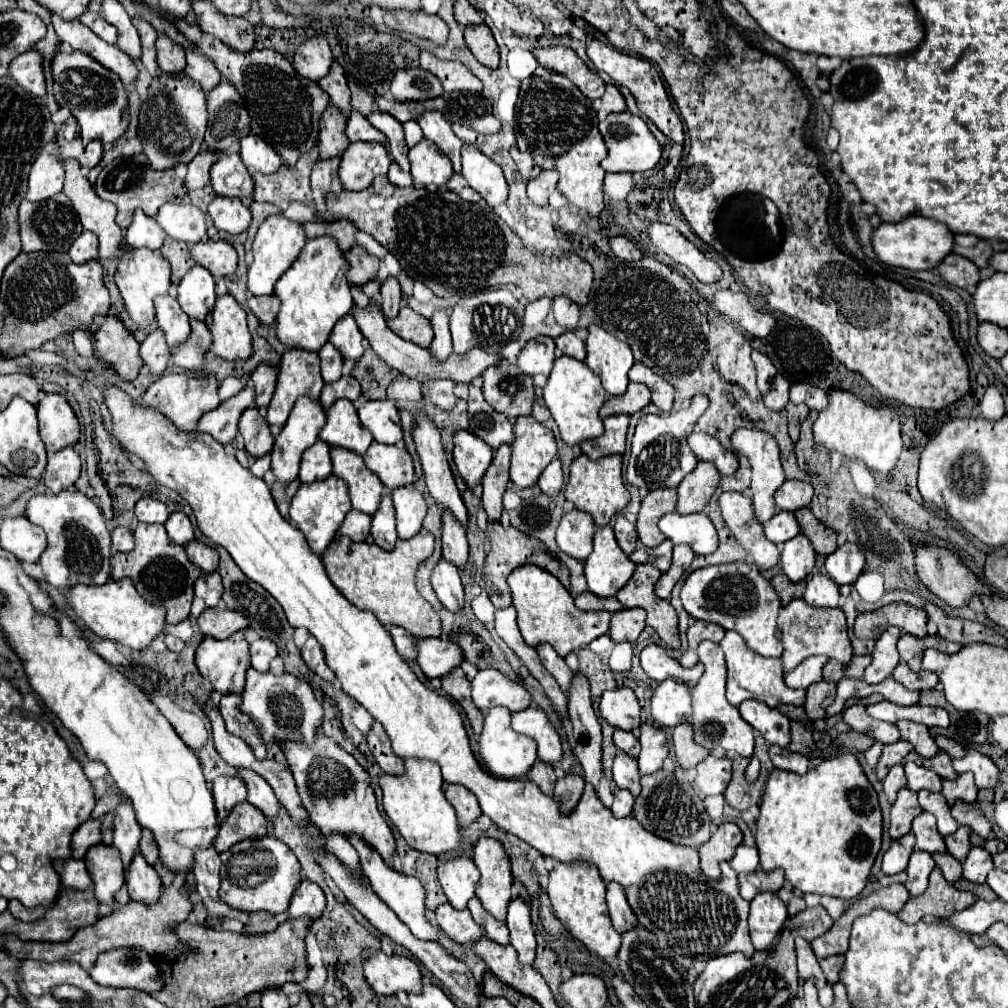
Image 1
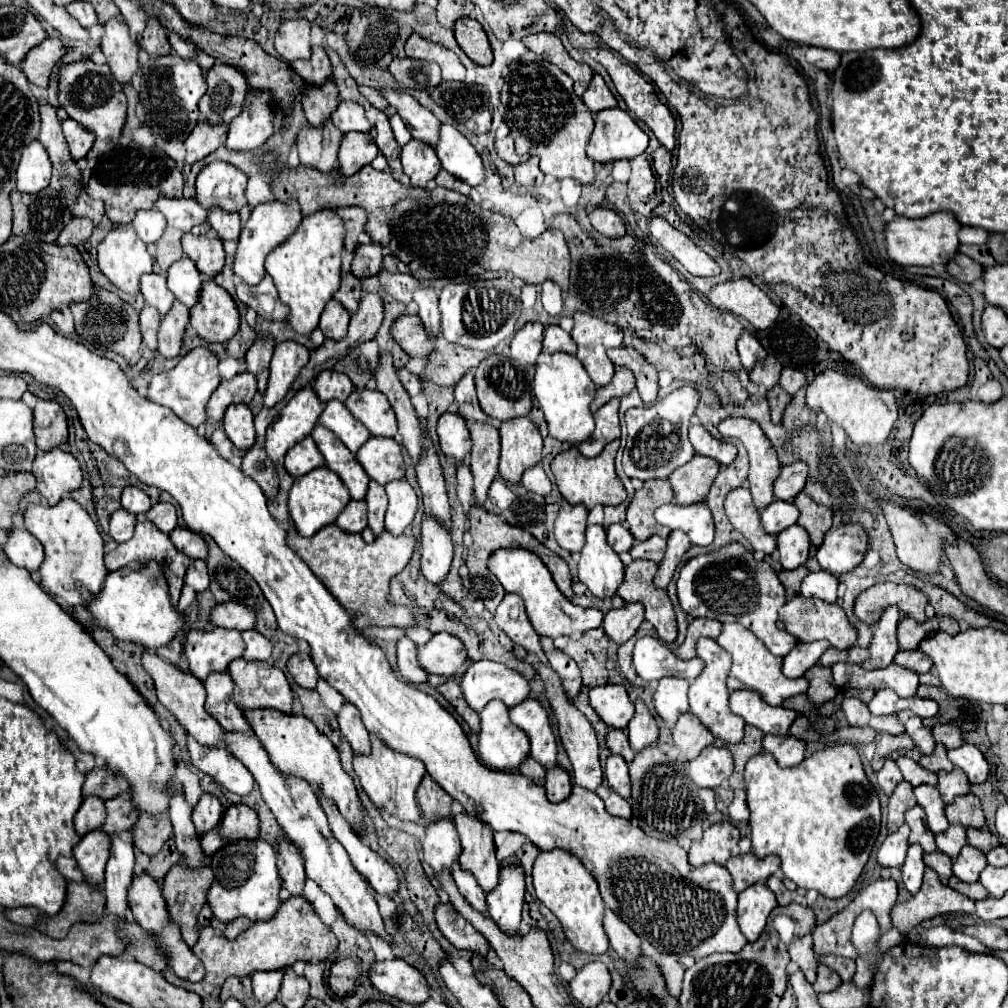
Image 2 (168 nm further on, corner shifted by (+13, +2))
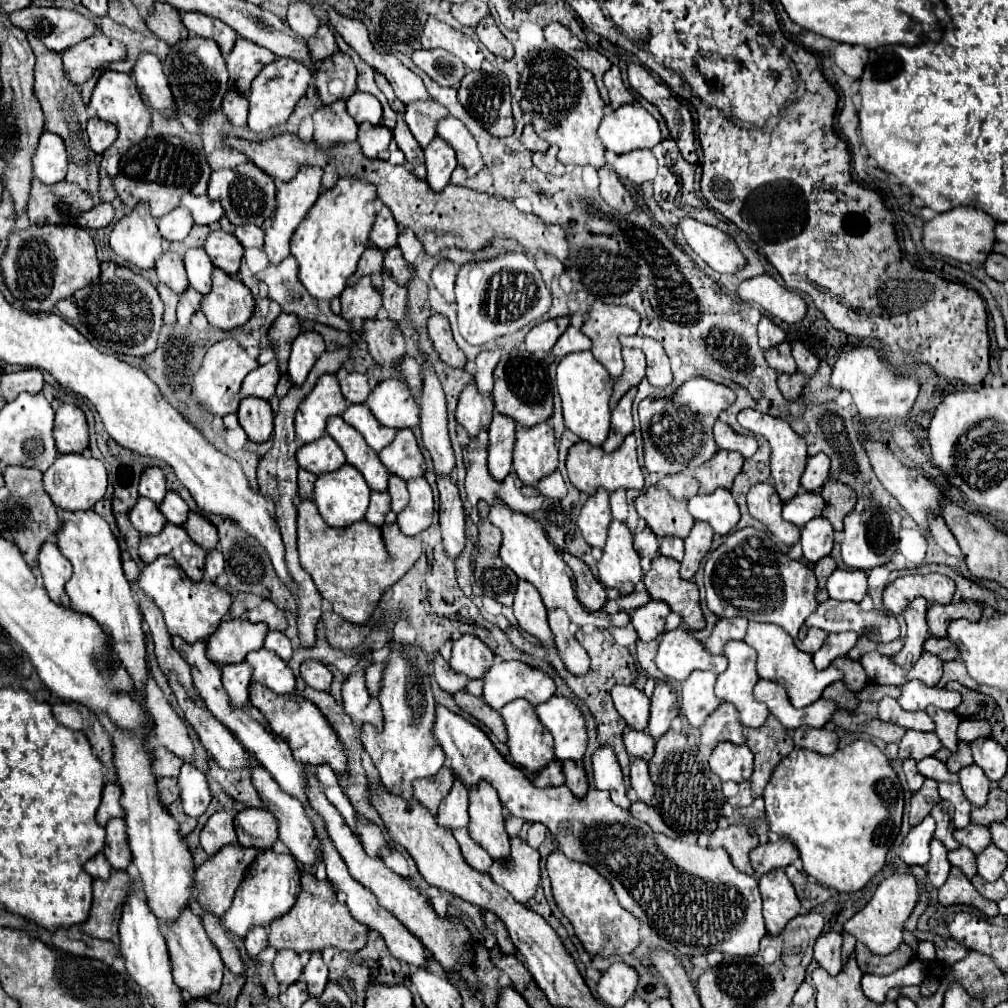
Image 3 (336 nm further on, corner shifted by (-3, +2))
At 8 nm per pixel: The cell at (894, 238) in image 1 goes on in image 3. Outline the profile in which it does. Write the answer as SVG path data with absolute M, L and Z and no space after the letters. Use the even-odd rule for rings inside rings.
M956 207L952 211L940 213L934 219L924 223L922 245L928 253L950 257L960 263L980 263L982 265L994 245L994 225L996 225L996 221L990 215L982 213L982 209Z

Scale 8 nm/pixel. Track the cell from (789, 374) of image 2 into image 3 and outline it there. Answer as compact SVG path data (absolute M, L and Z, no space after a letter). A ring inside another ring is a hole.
M792 343L792 353L794 353L794 359L796 359L796 365L798 365L798 371L804 373L806 377L812 377L818 369L818 359L802 345L802 343Z

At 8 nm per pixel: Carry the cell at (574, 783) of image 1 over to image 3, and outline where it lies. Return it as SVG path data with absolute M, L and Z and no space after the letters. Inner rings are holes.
M564 761L562 763L562 771L566 777L566 785L568 789L576 795L576 797L586 797L588 791L588 779L584 773L584 767L576 761Z

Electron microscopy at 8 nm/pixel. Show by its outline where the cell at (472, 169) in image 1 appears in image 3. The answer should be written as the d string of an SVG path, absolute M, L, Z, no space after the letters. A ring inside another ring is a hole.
M446 117L438 123L436 135L440 139L444 139L458 157L458 163L468 171L468 175L476 175L478 171L484 169L484 159L482 153L474 141L474 137L470 135L470 131L464 127L462 121L458 121L456 117Z

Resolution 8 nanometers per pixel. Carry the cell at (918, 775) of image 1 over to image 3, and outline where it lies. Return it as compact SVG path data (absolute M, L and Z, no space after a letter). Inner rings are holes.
M928 757L928 759L922 759L918 761L918 771L928 777L928 779L934 779L938 783L946 781L946 783L958 783L958 775L956 773L950 773L946 769L946 765L942 761L938 761L936 757Z

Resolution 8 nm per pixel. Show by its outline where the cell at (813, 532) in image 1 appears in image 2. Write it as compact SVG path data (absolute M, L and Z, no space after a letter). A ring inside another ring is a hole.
M800 493L794 503L800 509L798 525L802 525L808 533L814 545L820 545L824 539L824 533L832 527L832 511L826 505L818 505L810 495Z

